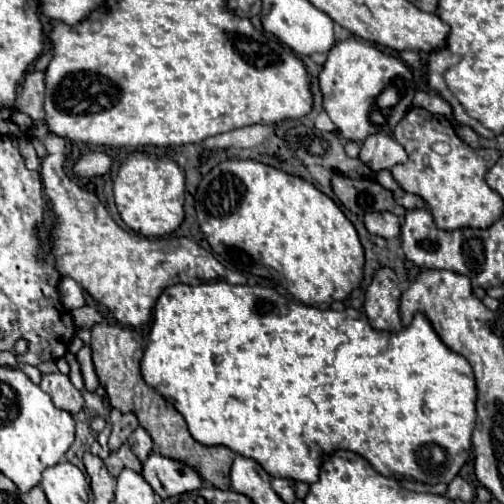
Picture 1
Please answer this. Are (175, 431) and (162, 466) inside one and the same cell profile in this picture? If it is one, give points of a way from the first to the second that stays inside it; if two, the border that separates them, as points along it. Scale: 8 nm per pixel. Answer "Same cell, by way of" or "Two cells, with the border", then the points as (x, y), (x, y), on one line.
Two cells, with the border (152, 452), (191, 465), (204, 477), (208, 484)

